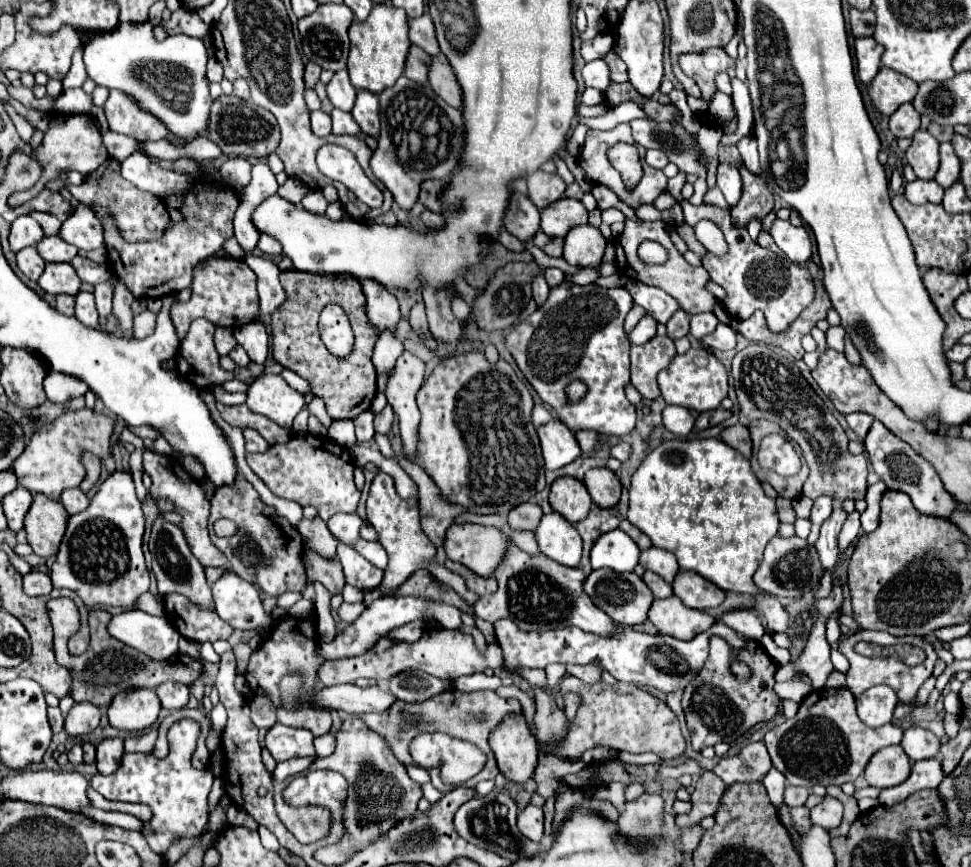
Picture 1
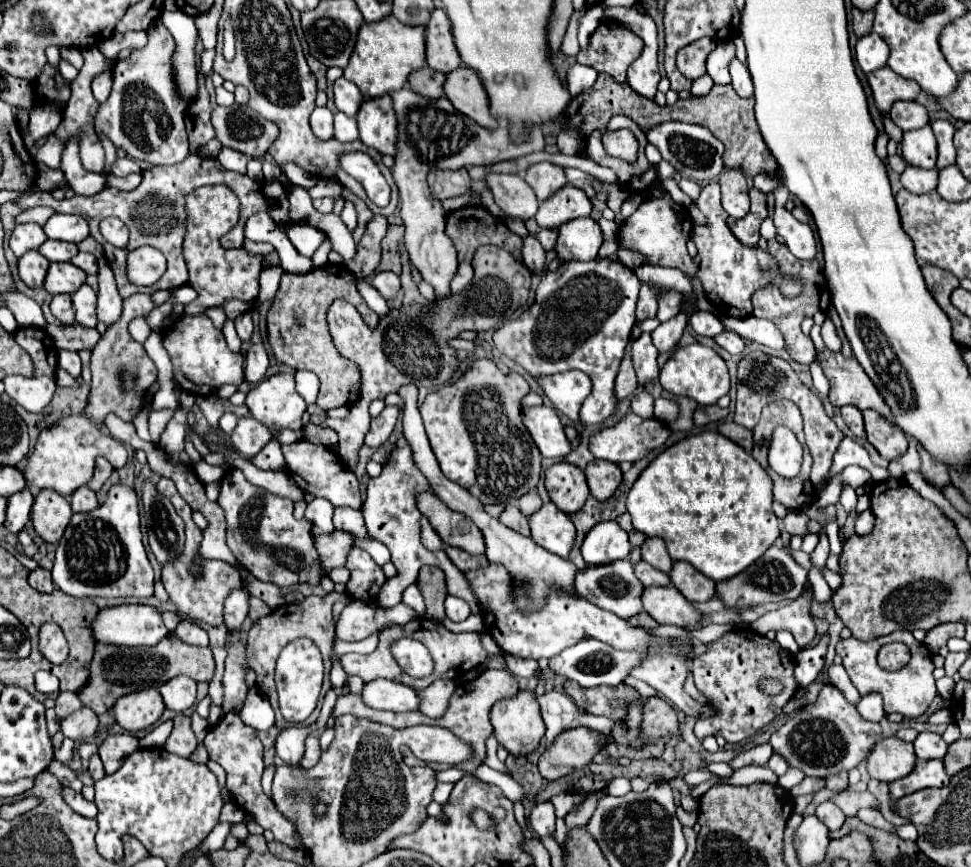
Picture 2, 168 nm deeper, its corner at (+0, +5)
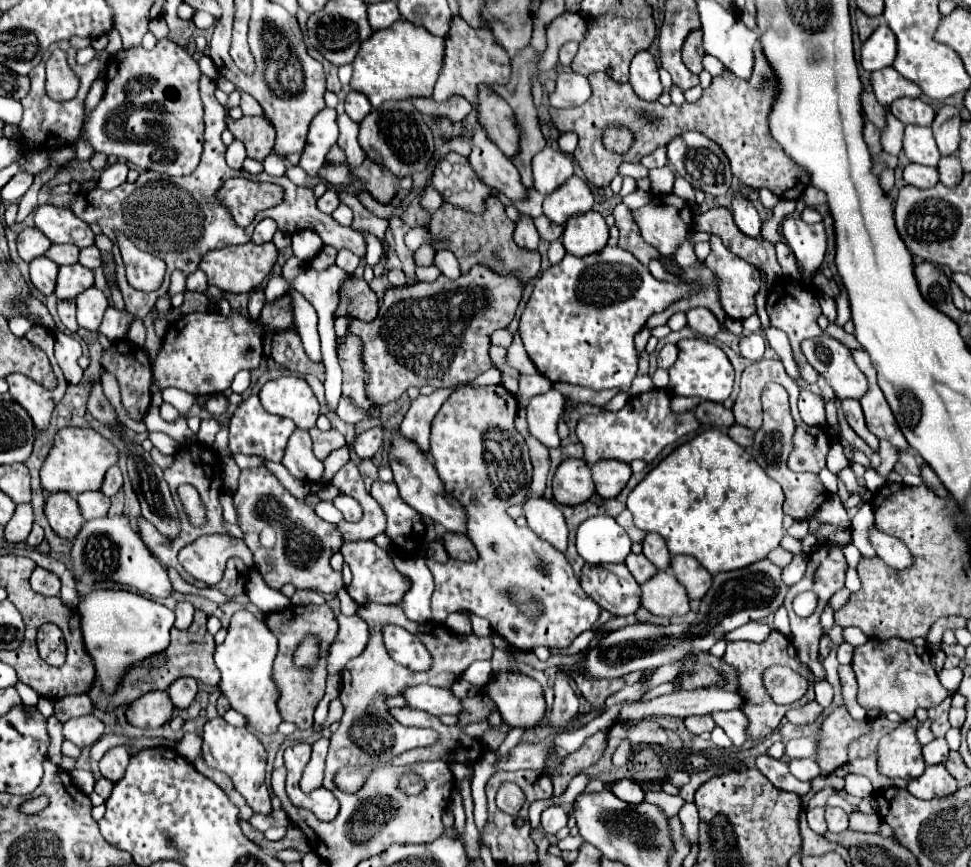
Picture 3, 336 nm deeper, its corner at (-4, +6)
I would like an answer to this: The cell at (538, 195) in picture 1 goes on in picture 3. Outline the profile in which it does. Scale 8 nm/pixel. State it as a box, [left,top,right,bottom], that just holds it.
[532,146,574,196]

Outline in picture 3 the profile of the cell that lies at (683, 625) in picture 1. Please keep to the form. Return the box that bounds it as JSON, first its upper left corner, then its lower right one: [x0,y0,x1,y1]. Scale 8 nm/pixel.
[640,572,690,616]

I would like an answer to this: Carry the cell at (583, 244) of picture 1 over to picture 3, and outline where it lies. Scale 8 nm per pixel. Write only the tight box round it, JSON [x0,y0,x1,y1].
[562,210,610,256]

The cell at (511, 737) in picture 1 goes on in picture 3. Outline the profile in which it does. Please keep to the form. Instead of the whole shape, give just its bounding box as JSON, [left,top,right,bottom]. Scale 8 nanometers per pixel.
[486,672,546,728]

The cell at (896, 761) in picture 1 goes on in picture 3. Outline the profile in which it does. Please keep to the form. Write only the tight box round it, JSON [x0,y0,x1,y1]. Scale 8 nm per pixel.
[878,718,924,780]

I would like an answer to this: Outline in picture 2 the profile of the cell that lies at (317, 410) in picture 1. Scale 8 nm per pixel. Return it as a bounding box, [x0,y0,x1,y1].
[303,421,338,447]

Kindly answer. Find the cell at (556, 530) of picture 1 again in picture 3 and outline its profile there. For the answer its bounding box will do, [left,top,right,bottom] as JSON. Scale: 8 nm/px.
[524,498,568,552]

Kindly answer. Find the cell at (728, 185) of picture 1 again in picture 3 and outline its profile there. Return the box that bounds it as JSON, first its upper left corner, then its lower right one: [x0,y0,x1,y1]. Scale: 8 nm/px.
[732,196,762,238]

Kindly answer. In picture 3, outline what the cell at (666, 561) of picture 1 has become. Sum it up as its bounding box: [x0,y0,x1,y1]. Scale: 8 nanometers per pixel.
[644,532,670,570]

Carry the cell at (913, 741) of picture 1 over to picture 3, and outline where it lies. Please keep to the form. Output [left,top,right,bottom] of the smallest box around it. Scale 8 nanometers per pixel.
[922,738,950,764]

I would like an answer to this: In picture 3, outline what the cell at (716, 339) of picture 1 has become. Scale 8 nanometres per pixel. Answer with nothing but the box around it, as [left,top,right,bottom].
[740,334,764,360]

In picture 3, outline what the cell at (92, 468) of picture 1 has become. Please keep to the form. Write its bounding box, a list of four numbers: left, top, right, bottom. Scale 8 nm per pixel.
[102,466,122,498]

